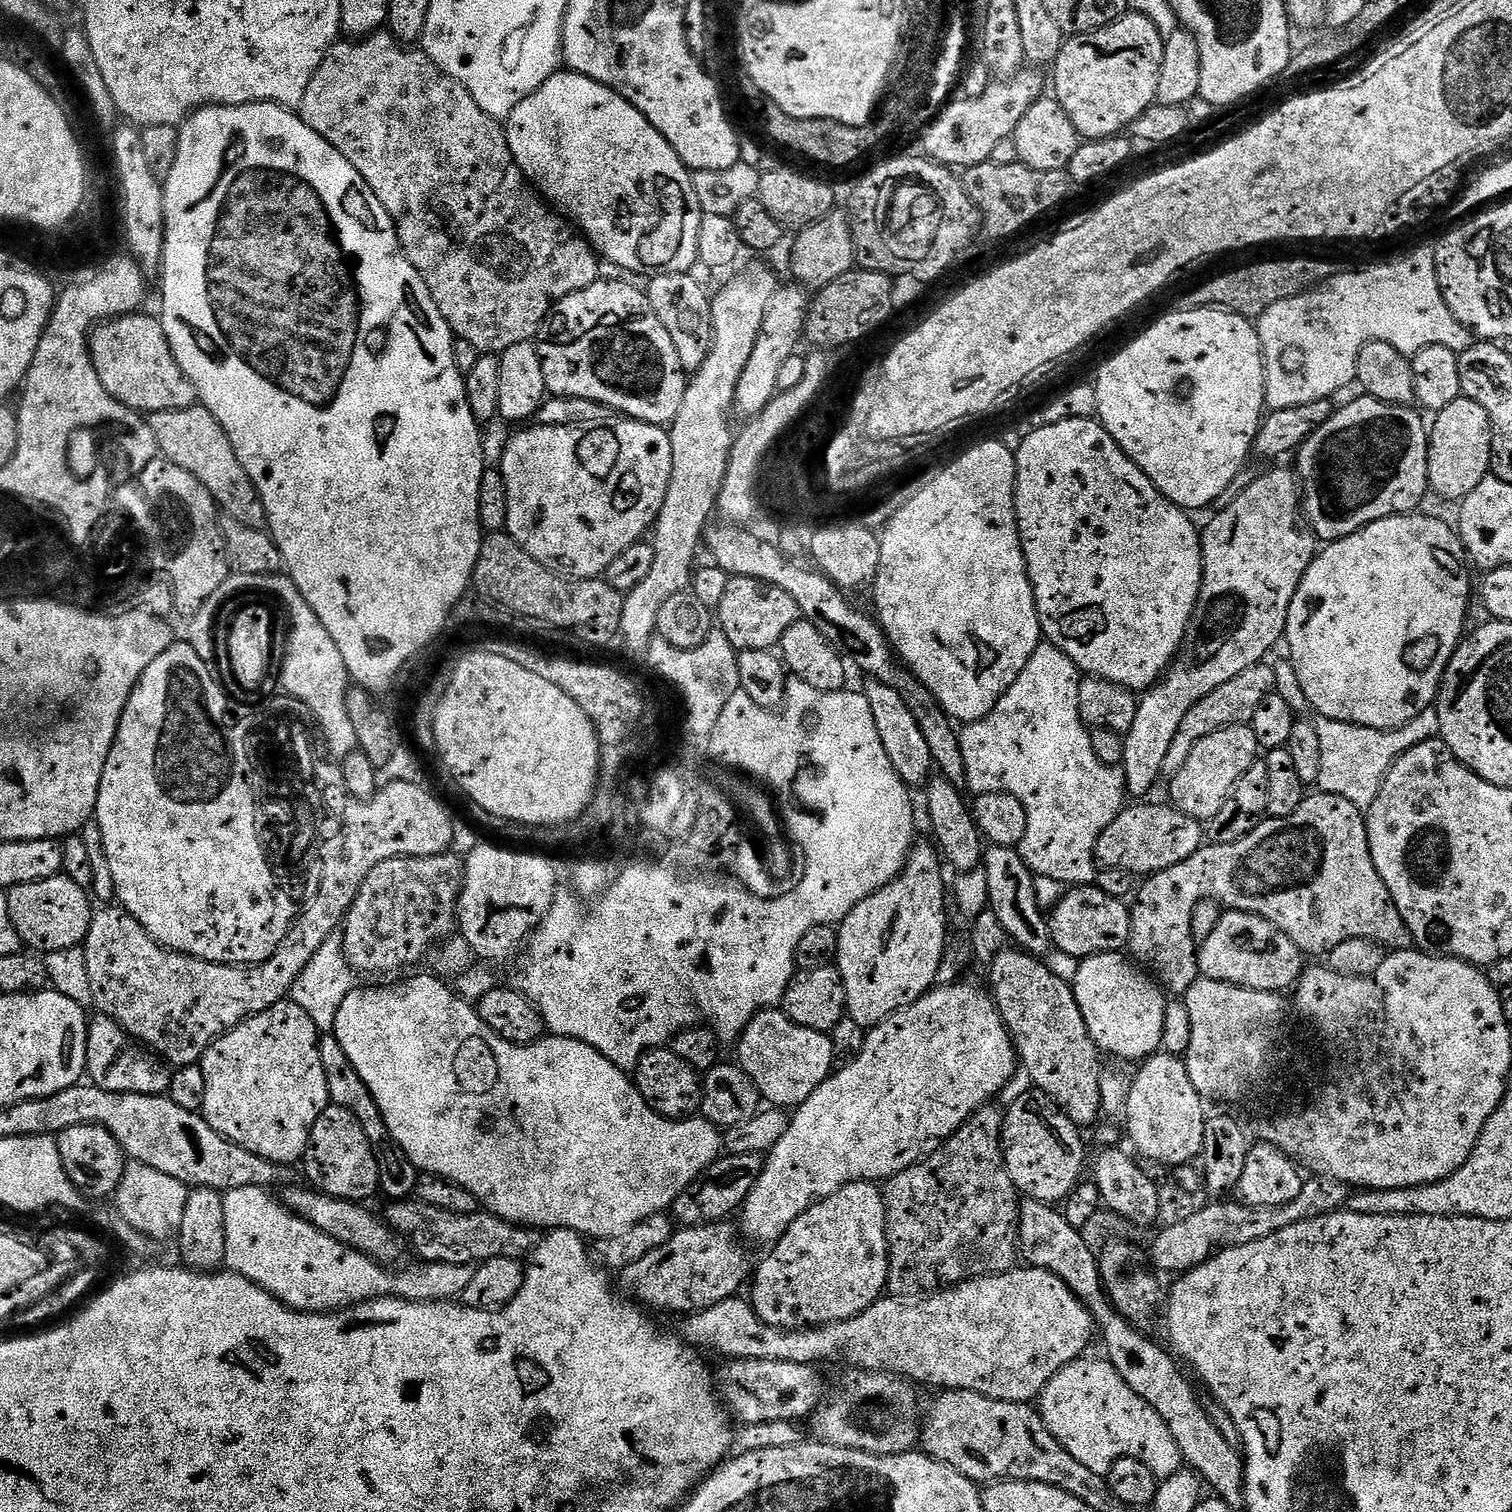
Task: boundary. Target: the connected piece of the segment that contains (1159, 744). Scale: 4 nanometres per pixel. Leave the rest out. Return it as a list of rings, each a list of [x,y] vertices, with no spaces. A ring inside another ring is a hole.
[[[1291,467],[1276,468],[1265,476],[1256,476],[1246,490],[1235,493],[1233,500],[1202,528],[1204,546],[1204,577],[1200,600],[1188,622],[1188,632],[1184,635],[1184,646],[1180,655],[1172,661],[1160,681],[1152,685],[1139,697],[1138,714],[1134,714],[1134,726],[1123,733],[1126,754],[1122,771],[1128,787],[1127,795],[1144,798],[1156,784],[1156,779],[1164,776],[1166,753],[1182,718],[1190,711],[1194,702],[1202,702],[1210,690],[1218,690],[1222,682],[1238,678],[1242,670],[1261,663],[1264,656],[1276,643],[1285,639],[1284,631],[1290,614],[1290,602],[1312,564],[1318,551],[1318,541],[1311,531],[1302,527],[1302,497],[1298,477]]]

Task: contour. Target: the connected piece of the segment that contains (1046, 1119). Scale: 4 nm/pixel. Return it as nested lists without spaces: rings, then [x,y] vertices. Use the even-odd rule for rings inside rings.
[[[1031,1091],[1022,1093],[1004,1112],[1004,1165],[1021,1197],[1056,1206],[1081,1183],[1083,1135],[1045,1092]]]

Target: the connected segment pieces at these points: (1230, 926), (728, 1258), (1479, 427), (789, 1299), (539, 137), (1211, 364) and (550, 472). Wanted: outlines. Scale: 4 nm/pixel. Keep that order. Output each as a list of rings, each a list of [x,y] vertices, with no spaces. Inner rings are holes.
[[[1225,911],[1218,926],[1196,950],[1196,967],[1206,980],[1217,980],[1234,986],[1263,992],[1287,993],[1306,967],[1306,954],[1278,926],[1258,918],[1258,914]]]
[[[698,1224],[673,1231],[666,1246],[658,1246],[654,1254],[646,1254],[642,1262],[634,1262],[634,1266],[626,1266],[619,1273],[619,1287],[624,1287],[629,1292],[625,1293],[645,1309],[657,1308],[660,1312],[691,1314],[733,1299],[739,1293],[736,1291],[749,1283],[754,1264],[748,1261],[741,1233],[730,1225]]]
[[[1462,394],[1446,410],[1435,413],[1428,438],[1428,487],[1444,500],[1464,500],[1478,482],[1490,475],[1492,431],[1490,418],[1478,402]]]
[[[866,1180],[842,1186],[842,1190],[830,1194],[830,1198],[819,1200],[817,1204],[810,1206],[810,1210],[806,1210],[806,1214],[798,1217],[788,1227],[786,1234],[782,1234],[782,1238],[771,1245],[769,1252],[772,1253],[755,1269],[754,1279],[750,1284],[750,1289],[752,1288],[750,1303],[752,1309],[758,1314],[758,1318],[762,1318],[762,1322],[775,1328],[815,1328],[825,1324],[837,1324],[839,1320],[849,1320],[860,1316],[875,1300],[879,1300],[885,1295],[888,1286],[888,1227],[886,1226],[883,1191],[875,1183]]]
[[[561,70],[555,72],[541,88],[534,90],[534,94],[530,94],[522,102],[518,102],[518,106],[514,106],[514,110],[508,115],[506,121],[506,131],[510,142],[510,154],[514,154],[514,162],[522,170],[525,180],[555,211],[579,229],[584,239],[592,245],[597,257],[605,261],[608,259],[610,263],[617,264],[628,272],[637,272],[638,275],[644,276],[643,278],[679,272],[691,273],[692,267],[697,267],[698,226],[702,213],[698,195],[695,194],[692,185],[693,173],[678,158],[674,146],[670,146],[670,142],[666,142],[666,138],[662,138],[662,134],[658,134],[654,126],[650,126],[647,118],[633,104],[626,102],[626,98],[622,98],[622,94],[602,86],[602,82],[594,82],[594,78],[586,78],[577,72]]]
[[[1188,306],[1188,309],[1185,312],[1168,312],[1165,314],[1161,320],[1156,320],[1144,333],[1141,334],[1137,340],[1132,340],[1128,345],[1125,346],[1121,352],[1116,352],[1100,369],[1096,372],[1096,378],[1094,378],[1094,385],[1097,390],[1097,412],[1096,416],[1098,417],[1101,424],[1104,425],[1104,428],[1109,434],[1111,434],[1114,439],[1118,442],[1120,449],[1124,451],[1126,455],[1136,465],[1138,465],[1142,471],[1150,478],[1150,482],[1154,482],[1156,489],[1166,497],[1170,502],[1174,502],[1180,508],[1185,510],[1193,510],[1192,508],[1208,508],[1220,495],[1225,491],[1226,493],[1231,489],[1232,483],[1236,476],[1241,475],[1245,471],[1244,463],[1248,460],[1248,455],[1252,456],[1254,452],[1254,445],[1256,442],[1256,435],[1259,433],[1262,417],[1266,412],[1266,405],[1264,402],[1264,351],[1262,350],[1262,342],[1260,341],[1260,336],[1256,332],[1256,325],[1251,319],[1247,316],[1240,316],[1237,312],[1227,312],[1224,308],[1206,308],[1203,306]]]
[[[613,418],[588,427],[546,424],[533,427],[525,427],[520,430],[525,430],[525,432],[517,431],[512,434],[505,448],[505,453],[502,454],[499,472],[504,476],[506,502],[509,506],[506,531],[509,536],[514,538],[514,542],[518,542],[518,546],[522,546],[522,550],[526,550],[526,554],[530,554],[530,558],[542,562],[542,566],[546,566],[560,576],[567,576],[573,580],[590,580],[599,577],[647,528],[649,531],[655,525],[656,518],[664,505],[666,490],[670,486],[670,474],[672,473],[671,435],[661,425],[648,424],[645,420],[631,418]]]

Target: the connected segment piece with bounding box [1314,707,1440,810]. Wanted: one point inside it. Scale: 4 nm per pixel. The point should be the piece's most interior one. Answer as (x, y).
(1355, 761)

